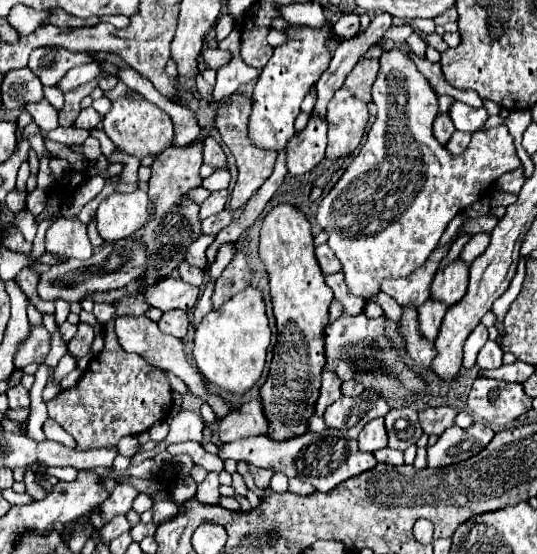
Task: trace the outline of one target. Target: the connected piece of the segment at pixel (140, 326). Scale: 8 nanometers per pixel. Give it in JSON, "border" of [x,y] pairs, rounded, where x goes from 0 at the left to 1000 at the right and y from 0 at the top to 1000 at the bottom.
{"border":[[[253,569],[216,572],[212,594],[216,594],[216,605],[220,605],[223,623],[227,623],[235,634],[242,634],[242,637],[261,637],[261,641],[264,641],[276,655],[283,655],[287,662],[298,662],[298,666],[305,666],[305,670],[320,670],[328,681],[335,681],[335,684],[350,695],[350,702],[354,702],[361,713],[376,717],[376,720],[399,738],[399,745],[406,749],[406,756],[413,756],[413,753],[421,753],[421,745],[428,745],[428,735],[421,731],[417,720],[410,720],[406,713],[391,713],[391,709],[387,709],[387,702],[380,699],[376,677],[361,666],[361,659],[350,655],[350,648],[346,648],[346,641],[343,641],[343,630],[339,630],[339,616],[335,616],[331,608],[324,608],[324,605],[305,605],[305,601],[294,594],[294,587],[291,587],[287,579],[279,579],[272,569],[257,569],[257,572],[253,572]]]}

